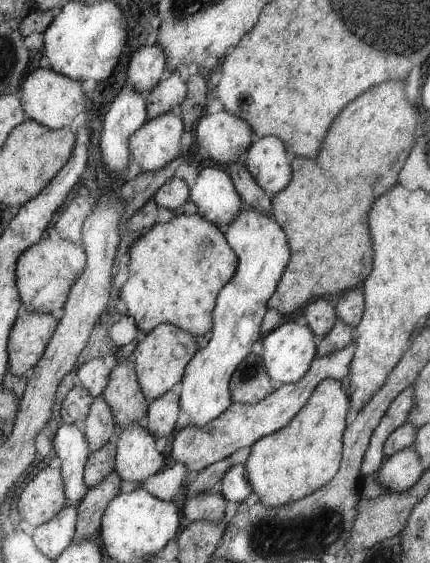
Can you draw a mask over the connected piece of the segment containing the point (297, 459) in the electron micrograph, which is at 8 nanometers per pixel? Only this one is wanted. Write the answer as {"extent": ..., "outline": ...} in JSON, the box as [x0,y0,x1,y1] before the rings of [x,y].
{"extent":[220,378,350,508],"outline":[[[326,378],[297,415],[278,433],[270,434],[252,446],[244,465],[232,466],[222,478],[220,494],[226,501],[242,503],[252,492],[266,508],[280,508],[322,489],[340,472],[342,434],[345,434],[350,395],[340,380]]]}

